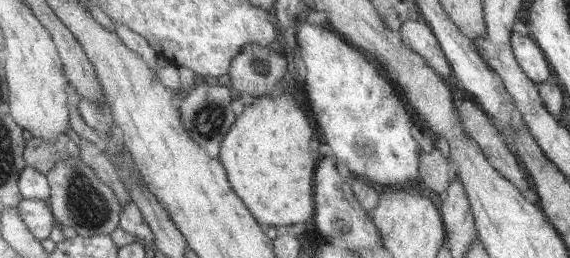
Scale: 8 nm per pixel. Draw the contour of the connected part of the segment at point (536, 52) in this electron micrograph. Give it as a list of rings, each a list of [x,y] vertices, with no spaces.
[[[513,32],[511,48],[515,62],[519,62],[519,66],[523,68],[523,74],[527,74],[535,84],[547,82],[547,78],[551,76],[549,72],[551,64],[547,62],[547,58],[543,58],[543,50],[537,48],[529,36],[521,36]]]

